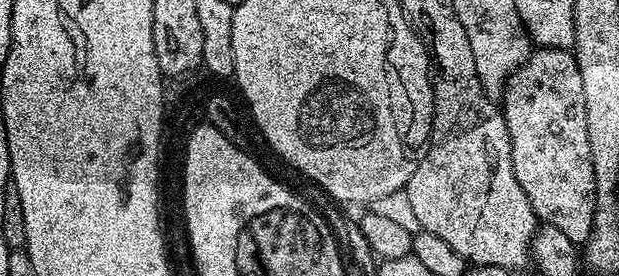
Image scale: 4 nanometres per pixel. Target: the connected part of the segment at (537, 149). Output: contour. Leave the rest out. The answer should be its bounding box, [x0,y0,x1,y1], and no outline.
[503,47,597,245]

